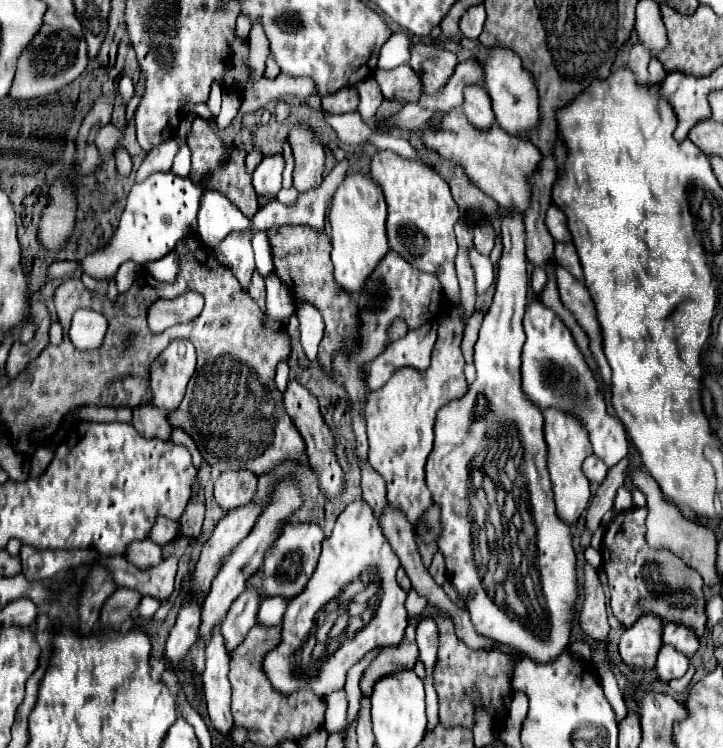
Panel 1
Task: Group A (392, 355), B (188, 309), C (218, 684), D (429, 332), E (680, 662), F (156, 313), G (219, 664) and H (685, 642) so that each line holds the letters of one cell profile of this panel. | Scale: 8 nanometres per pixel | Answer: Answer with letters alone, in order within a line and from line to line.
A D
B F
C G
E
H

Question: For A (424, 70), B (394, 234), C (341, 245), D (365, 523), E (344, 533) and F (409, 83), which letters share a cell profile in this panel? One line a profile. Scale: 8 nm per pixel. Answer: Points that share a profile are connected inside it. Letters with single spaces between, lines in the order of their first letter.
A
B
C
D E
F

